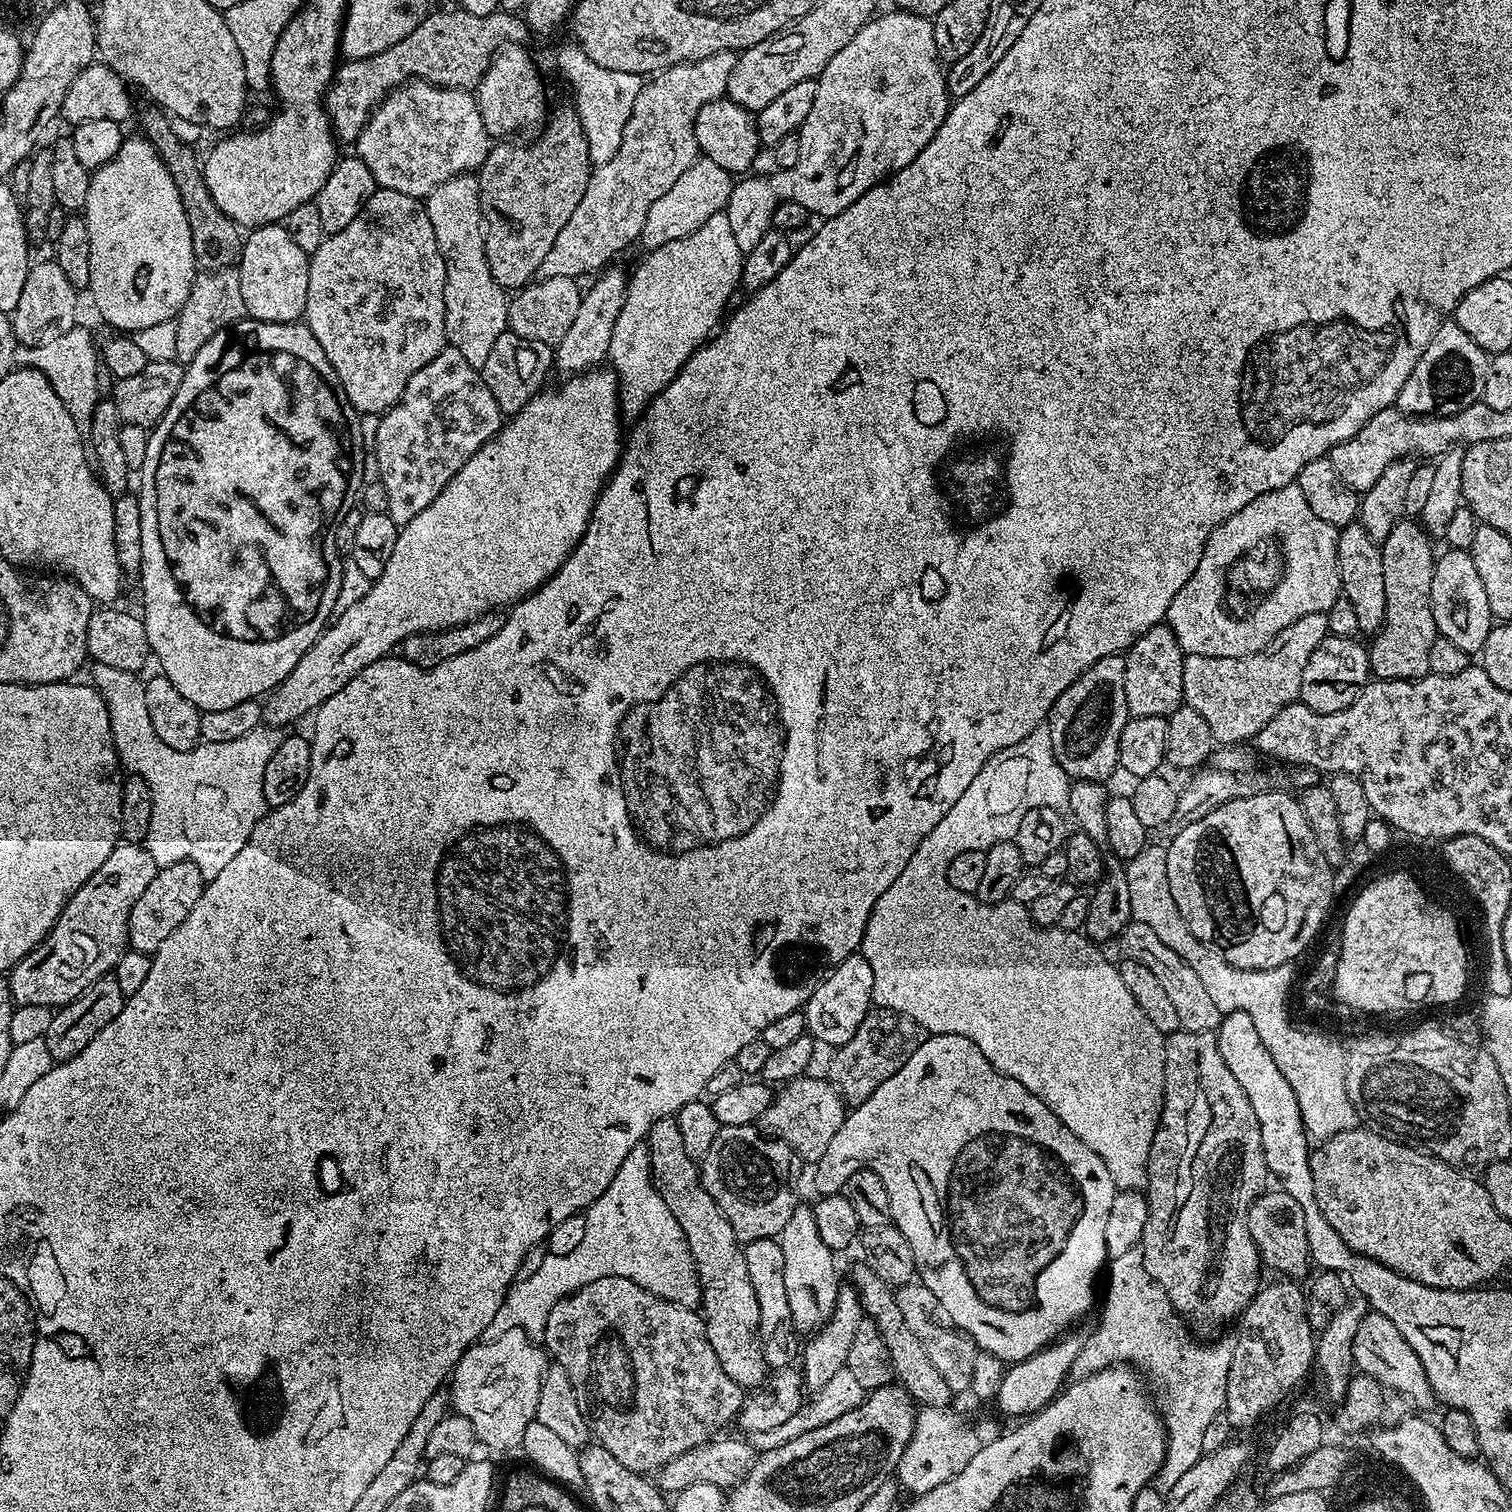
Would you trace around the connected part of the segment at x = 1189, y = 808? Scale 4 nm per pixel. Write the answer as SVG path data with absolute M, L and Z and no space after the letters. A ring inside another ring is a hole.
M1204 766L1195 773L1196 776L1189 782L1185 788L1179 789L1180 797L1178 798L1178 806L1176 813L1171 822L1173 829L1179 830L1198 822L1198 818L1206 818L1206 814L1210 814L1210 810L1218 810L1218 806L1222 806L1231 800L1238 798L1246 798L1253 796L1259 792L1270 792L1273 790L1299 790L1306 786L1314 786L1321 783L1321 773L1315 772L1312 768L1303 766L1292 766L1288 772L1272 772L1267 776L1259 770L1253 771L1251 774L1241 774L1238 772L1227 772L1226 770L1218 770L1211 766Z

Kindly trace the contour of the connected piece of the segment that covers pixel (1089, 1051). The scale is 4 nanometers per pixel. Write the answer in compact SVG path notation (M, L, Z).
M1047 723L1039 724L1034 730L1030 730L1030 734L1026 734L1026 738L1022 738L1022 742L1014 742L1014 746L990 757L982 766L982 770L978 770L974 782L970 782L969 788L962 793L962 798L958 798L958 802L954 802L954 806L950 806L950 814L946 814L946 818L942 818L942 822L938 822L938 826L934 826L934 830L930 830L930 834L921 842L918 850L914 850L914 855L910 857L910 862L906 862L902 874L898 874L898 878L894 878L893 884L887 888L886 894L882 894L882 898L878 898L878 902L874 902L872 913L866 922L864 937L860 943L859 955L864 956L866 962L870 962L870 970L874 974L872 1003L875 1007L889 1008L898 1014L906 1014L906 1018L918 1022L918 1026L922 1026L925 1033L934 1036L962 1034L962 1038L970 1038L970 1042L974 1042L974 1046L978 1046L978 1050L982 1050L982 1054L986 1054L986 1058L999 1072L1014 1078L1014 1082L1022 1082L1022 1086L1026 1086L1026 1090L1030 1090L1030 1094L1034 1094L1034 1098L1046 1102L1046 1106L1050 1106L1050 1110L1062 1121L1066 1130L1070 1130L1070 1134L1082 1138L1082 1142L1086 1142L1086 1146L1090 1146L1090 1150L1094 1150L1094 1154L1098 1154L1098 1158L1102 1158L1102 1162L1106 1162L1106 1170L1110 1170L1110 1178L1114 1178L1114 1186L1118 1190L1140 1190L1148 1182L1150 1146L1154 1142L1156 1129L1160 1126L1160 1111L1164 1101L1165 1033L1159 1032L1150 1023L1150 1018L1146 1018L1146 1014L1142 1014L1138 1002L1134 1002L1130 990L1126 990L1126 982L1122 982L1119 967L1115 963L1111 964L1100 953L1103 951L1089 940L1083 931L1068 932L1059 926L1036 924L1032 920L1032 914L1027 904L1015 902L982 904L973 893L954 890L954 886L950 886L950 882L946 878L950 858L954 858L956 852L978 850L979 848L986 850L998 840L1013 839L1018 830L1018 822L1022 822L1022 818L1026 818L1026 813L1029 810L1034 810L1038 806L1067 809L1069 787L1070 778L1066 774L1066 770L1062 770L1062 766L1058 766L1058 758L1054 758Z

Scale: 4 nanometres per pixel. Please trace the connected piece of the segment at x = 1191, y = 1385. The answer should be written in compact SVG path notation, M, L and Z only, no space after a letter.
M1137 1246L1134 1250L1124 1252L1119 1258L1114 1258L1110 1261L1106 1268L1106 1276L1108 1272L1108 1289L1103 1289L1102 1300L1104 1296L1104 1305L1100 1308L1100 1321L1096 1324L1096 1329L1092 1333L1087 1333L1082 1350L1078 1350L1078 1358L1074 1358L1074 1366L1071 1370L1071 1375L1076 1378L1083 1378L1085 1376L1093 1376L1096 1372L1100 1372L1104 1368L1110 1368L1113 1364L1126 1364L1136 1369L1137 1372L1143 1374L1149 1381L1150 1379L1156 1383L1156 1388L1160 1391L1160 1404L1158 1400L1158 1408L1162 1413L1164 1421L1164 1431L1168 1437L1168 1448L1164 1451L1164 1461L1160 1467L1159 1472L1154 1477L1154 1484L1157 1489L1167 1490L1174 1486L1174 1482L1178 1482L1178 1478L1182 1478L1182 1474L1186 1474L1186 1470L1190 1470L1194 1466L1194 1462L1198 1462L1200 1457L1204 1455L1202 1450L1202 1437L1204 1437L1208 1423L1221 1415L1225 1411L1224 1403L1226 1402L1226 1382L1230 1374L1230 1362L1234 1358L1235 1339L1231 1335L1224 1336L1221 1340L1216 1340L1212 1345L1200 1344L1196 1345L1192 1341L1192 1336L1187 1332L1185 1321L1172 1308L1170 1298L1162 1290L1162 1286L1158 1286L1158 1282L1154 1282L1154 1278L1150 1278L1150 1274L1146 1274L1146 1266L1144 1265L1144 1249Z

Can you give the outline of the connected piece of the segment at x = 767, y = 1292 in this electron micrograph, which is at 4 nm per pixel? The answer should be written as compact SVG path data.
M779 1239L755 1240L743 1245L746 1271L750 1273L750 1286L754 1286L754 1298L758 1298L760 1315L760 1345L769 1369L784 1370L797 1363L802 1352L802 1340L790 1314L790 1302L786 1298L786 1281L782 1278L783 1258Z

